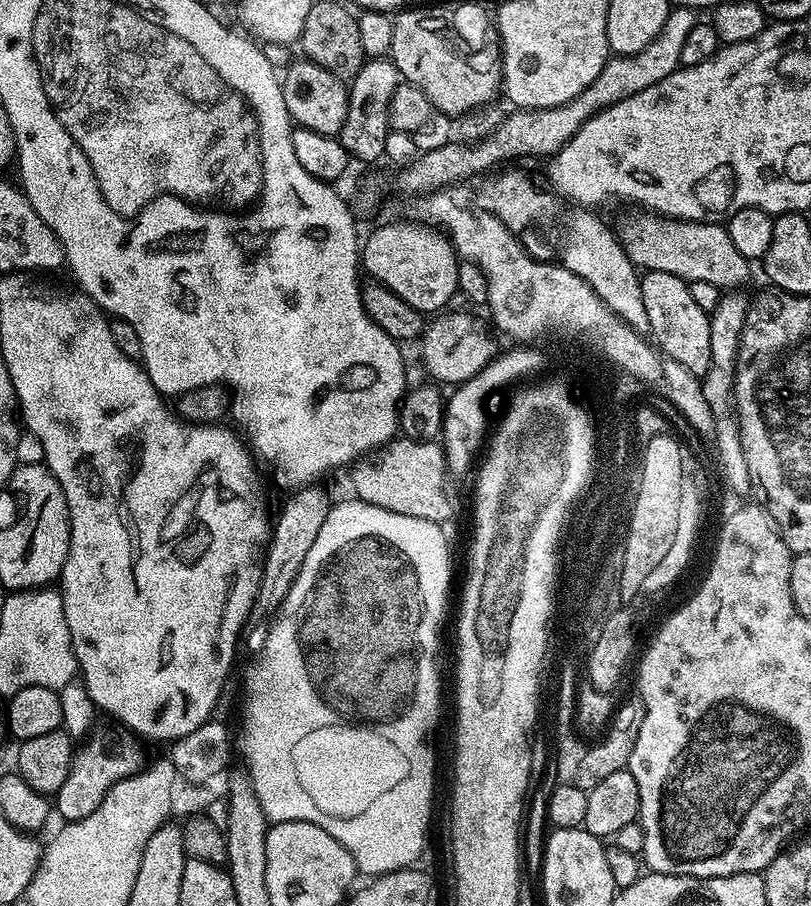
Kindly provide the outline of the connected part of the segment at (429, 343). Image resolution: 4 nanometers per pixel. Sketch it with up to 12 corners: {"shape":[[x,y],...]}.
{"shape":[[445,313],[421,337],[424,364],[459,386],[498,354],[489,325]]}

